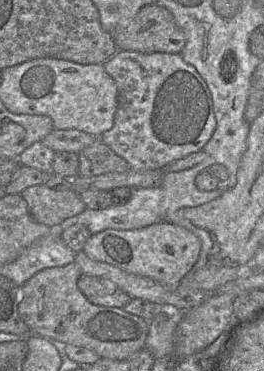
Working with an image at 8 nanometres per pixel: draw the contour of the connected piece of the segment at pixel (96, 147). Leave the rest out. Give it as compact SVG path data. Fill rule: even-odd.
M97 138L79 154L79 176L92 177L105 173L124 173L131 169L130 165L115 154L109 146Z

